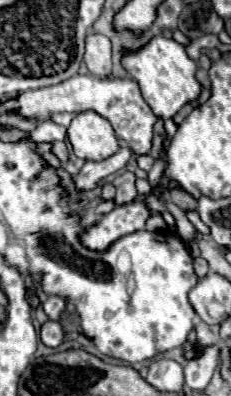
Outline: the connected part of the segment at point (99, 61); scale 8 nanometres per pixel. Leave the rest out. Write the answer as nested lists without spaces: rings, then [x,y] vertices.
[[[87,35],[85,65],[95,77],[111,77],[111,41],[105,35]]]

